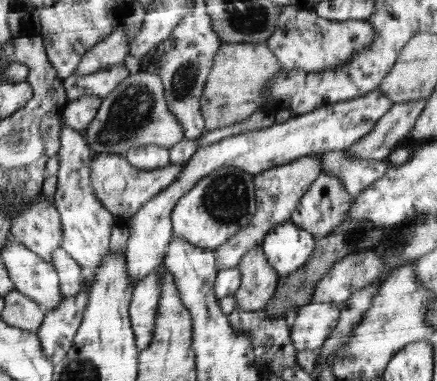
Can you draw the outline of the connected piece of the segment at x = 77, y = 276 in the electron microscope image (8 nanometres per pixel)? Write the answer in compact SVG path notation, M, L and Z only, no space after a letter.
M62 247L53 253L52 264L58 272L63 296L76 296L83 290L85 270Z

